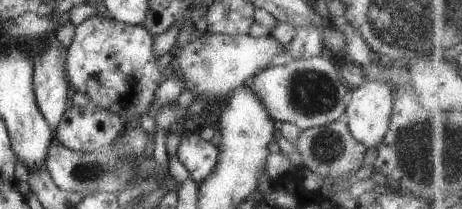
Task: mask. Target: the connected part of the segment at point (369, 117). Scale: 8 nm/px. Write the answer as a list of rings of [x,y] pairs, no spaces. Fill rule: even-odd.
[[[364,81],[352,89],[344,117],[352,136],[366,148],[383,141],[388,132],[395,88],[388,81]]]

